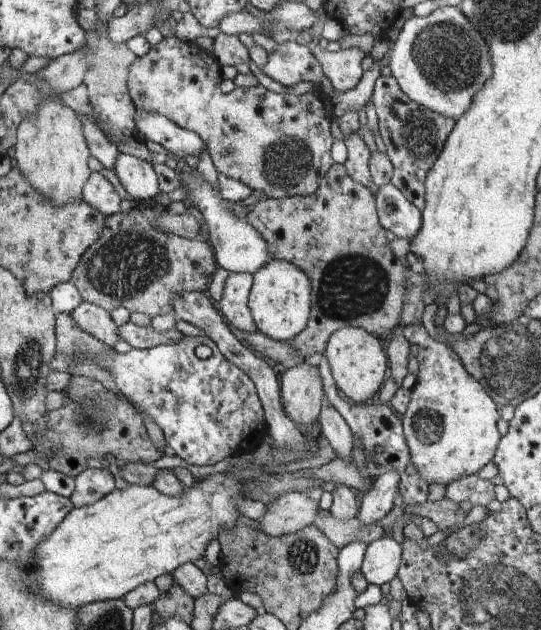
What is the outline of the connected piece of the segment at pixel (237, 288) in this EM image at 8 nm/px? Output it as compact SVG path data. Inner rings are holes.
M230 273L225 280L223 296L216 303L217 309L229 326L239 332L257 332L253 314L250 312L250 291L254 276L249 273Z

